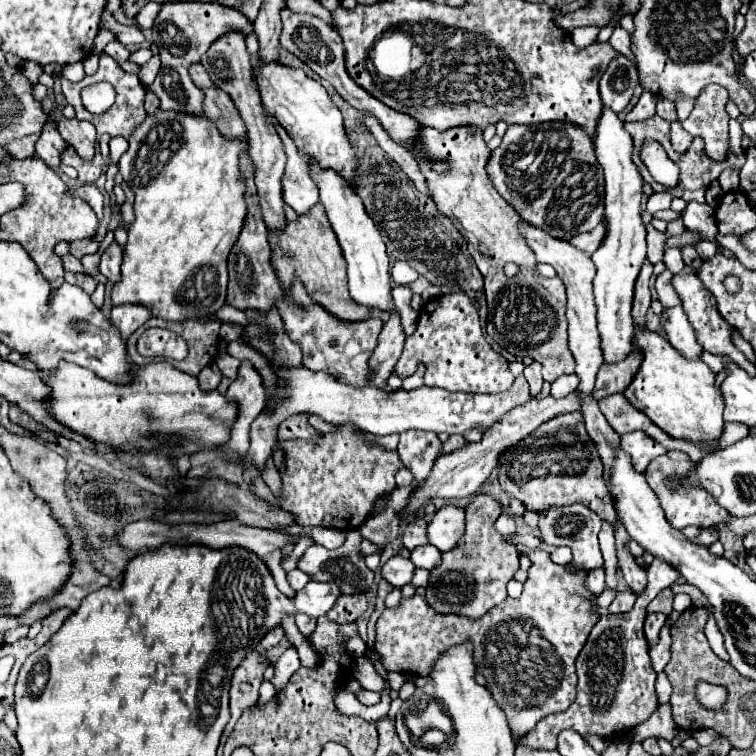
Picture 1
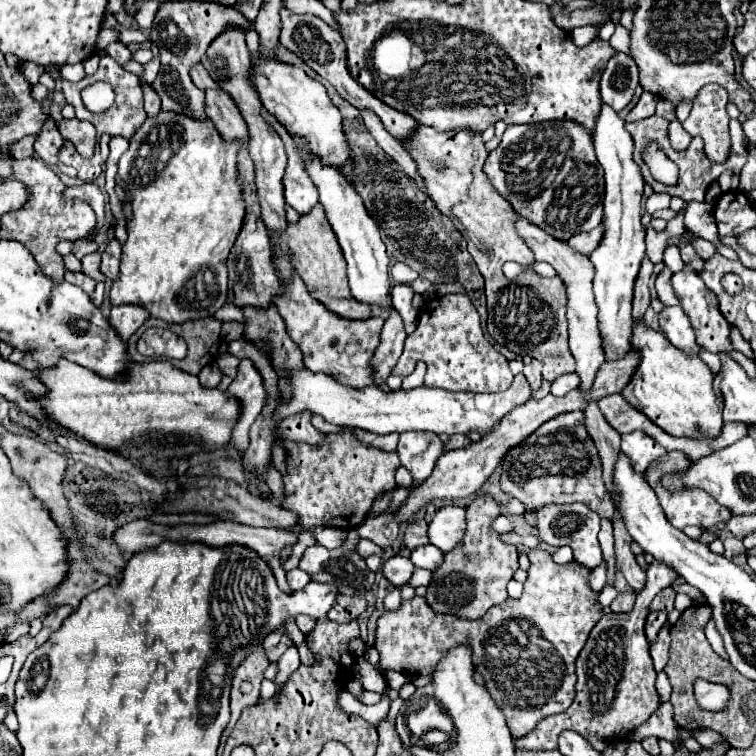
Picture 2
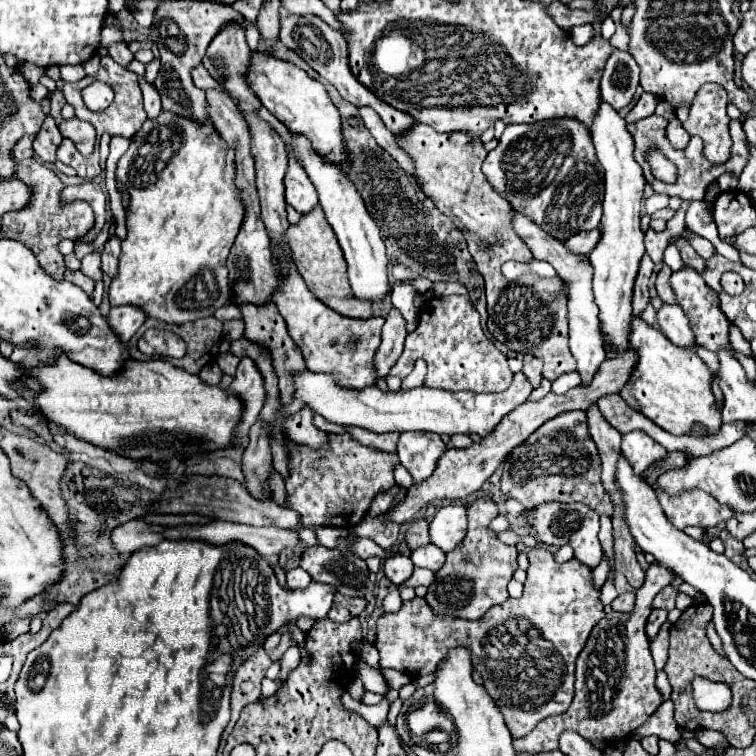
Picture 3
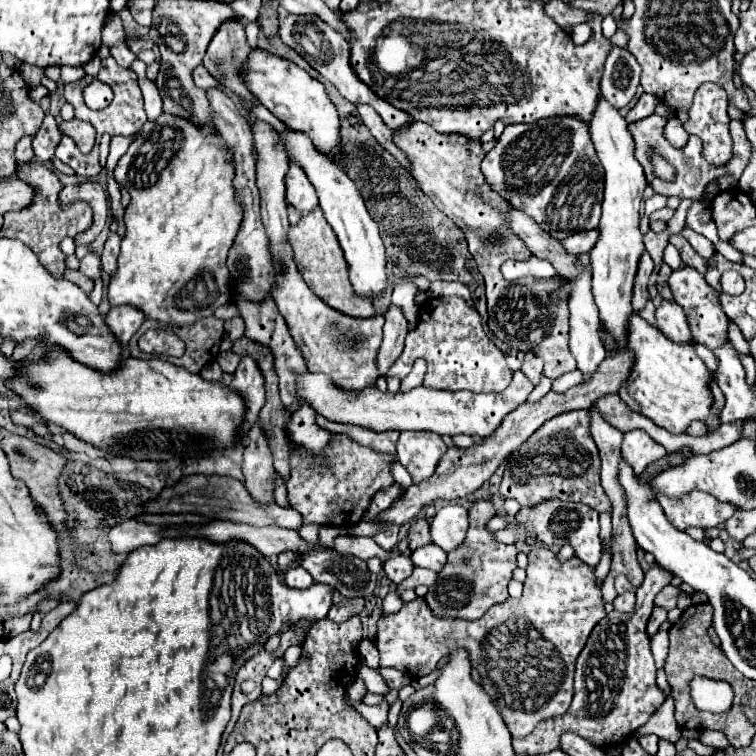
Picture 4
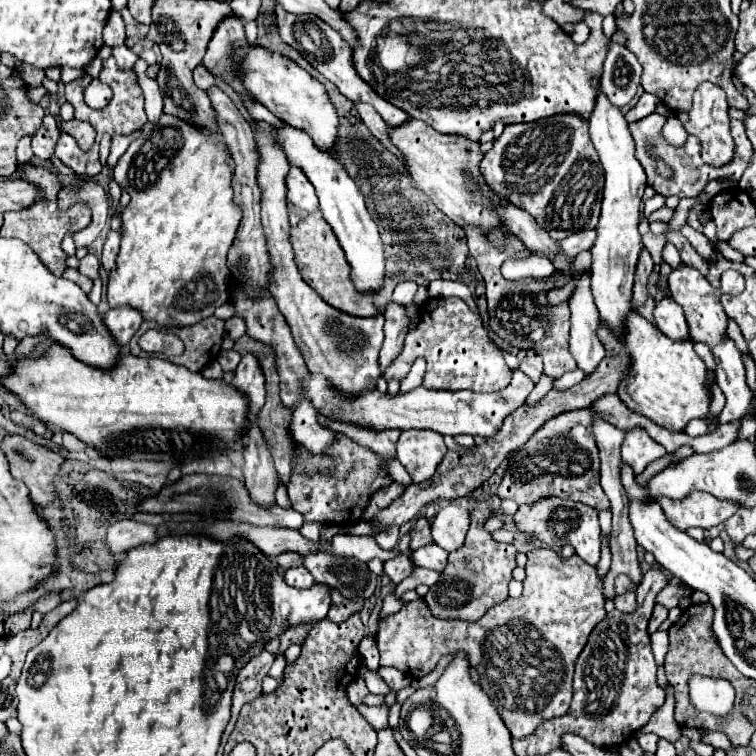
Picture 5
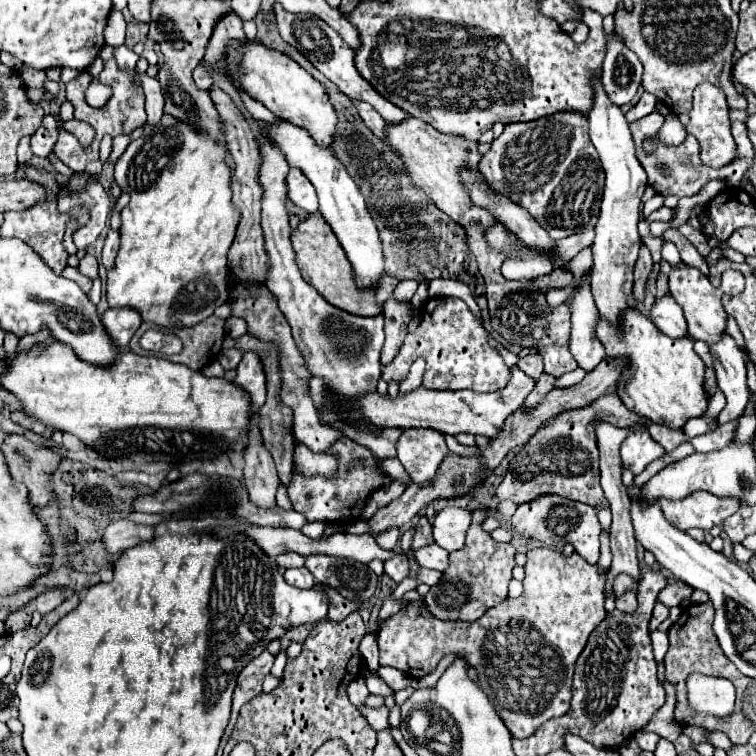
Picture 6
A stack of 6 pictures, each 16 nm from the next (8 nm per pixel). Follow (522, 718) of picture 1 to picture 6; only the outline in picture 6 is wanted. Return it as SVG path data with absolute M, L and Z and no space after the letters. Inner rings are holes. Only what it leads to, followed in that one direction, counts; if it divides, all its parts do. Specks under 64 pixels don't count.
M532 548L526 552L528 556L528 562L526 562L526 578L524 578L524 592L520 598L506 598L504 602L500 602L498 606L490 608L480 620L476 622L462 622L462 620L438 620L434 618L428 608L422 604L422 602L412 602L408 604L406 608L402 608L398 614L390 616L388 620L384 620L378 628L378 648L380 648L380 666L392 666L392 668L398 668L406 674L410 674L412 678L422 678L426 674L430 674L436 664L440 662L442 656L446 654L464 654L468 664L472 668L476 668L478 672L478 686L486 692L486 696L490 698L492 706L496 708L496 712L500 714L500 718L504 720L506 728L510 730L510 734L514 738L528 738L532 736L532 732L536 732L536 728L544 722L548 722L550 718L556 718L556 716L564 716L570 708L570 698L572 698L572 674L574 674L574 662L576 662L576 656L580 656L580 652L584 650L584 644L592 632L592 628L596 628L596 624L600 624L600 620L604 620L606 616L606 610L604 610L604 582L606 582L606 576L604 574L598 574L598 566L594 564L588 564L586 560L580 560L580 556L576 556L576 552L572 556L562 556L558 550L552 550L552 548Z

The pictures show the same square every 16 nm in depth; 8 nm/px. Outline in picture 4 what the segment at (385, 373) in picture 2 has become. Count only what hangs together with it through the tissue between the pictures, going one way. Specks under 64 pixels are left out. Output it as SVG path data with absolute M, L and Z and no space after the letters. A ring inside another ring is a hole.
M390 306L390 310L386 314L386 324L382 330L384 330L384 340L382 340L382 346L380 346L378 356L376 356L376 366L380 370L380 376L386 376L388 368L400 356L400 352L404 348L404 338L408 334L406 318L404 318L400 308Z

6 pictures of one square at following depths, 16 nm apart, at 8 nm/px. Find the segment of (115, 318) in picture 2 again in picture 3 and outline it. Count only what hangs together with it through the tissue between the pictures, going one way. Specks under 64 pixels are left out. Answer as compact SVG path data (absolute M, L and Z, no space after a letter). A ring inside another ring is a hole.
M114 306L108 316L110 328L120 336L122 342L128 342L130 336L144 324L148 314L138 306Z

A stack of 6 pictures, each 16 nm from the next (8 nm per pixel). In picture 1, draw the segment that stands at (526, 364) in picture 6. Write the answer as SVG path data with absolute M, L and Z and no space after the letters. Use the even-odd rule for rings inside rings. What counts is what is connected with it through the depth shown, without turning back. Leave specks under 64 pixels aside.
M532 360L532 362L526 366L524 376L526 376L528 384L530 384L530 398L536 398L536 396L540 394L540 390L542 390L542 384L544 384L542 374L540 374L540 364Z

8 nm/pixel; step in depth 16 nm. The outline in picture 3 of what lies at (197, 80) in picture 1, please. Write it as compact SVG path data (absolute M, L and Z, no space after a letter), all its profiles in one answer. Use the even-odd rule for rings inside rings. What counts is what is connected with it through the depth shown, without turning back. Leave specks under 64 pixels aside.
M198 64L196 68L192 68L192 80L202 90L208 90L208 88L216 88L218 86L218 82L208 74L208 70L202 64Z

